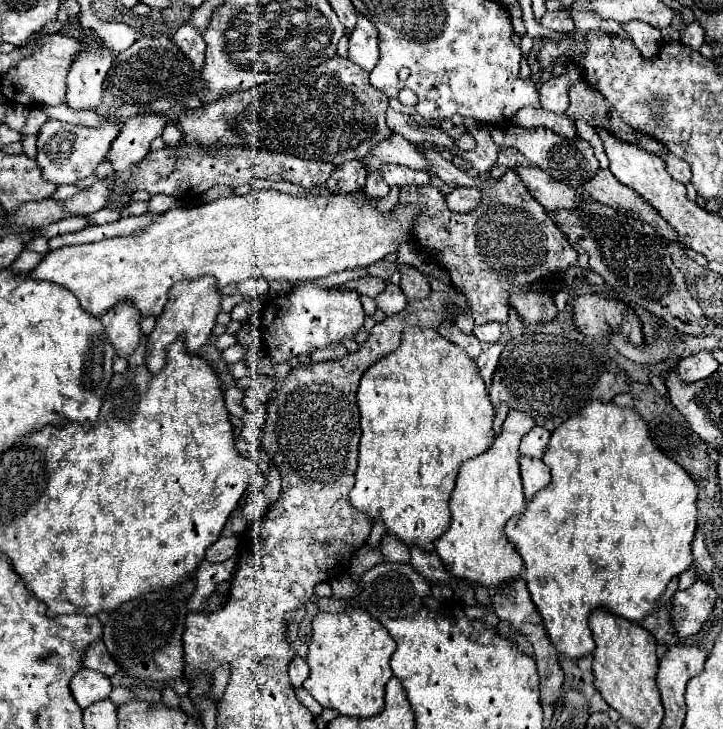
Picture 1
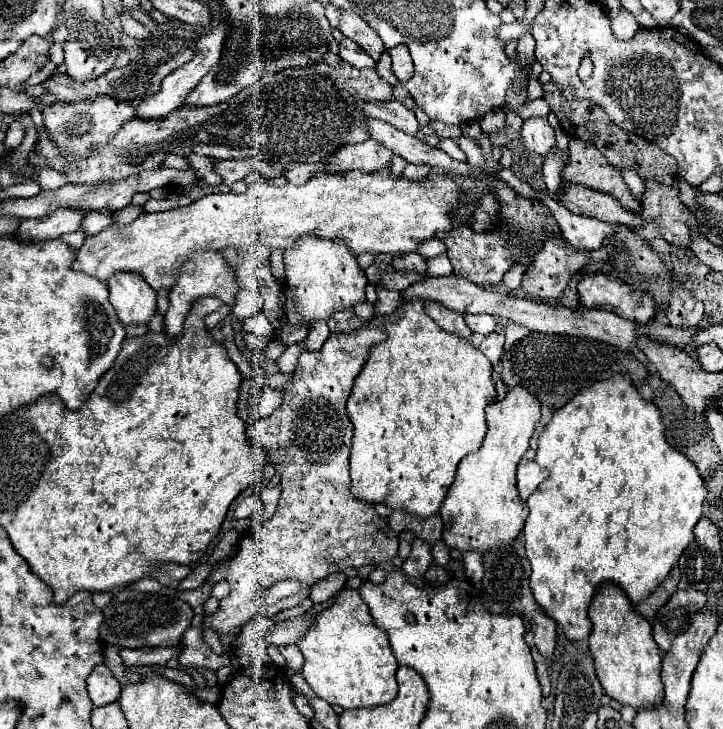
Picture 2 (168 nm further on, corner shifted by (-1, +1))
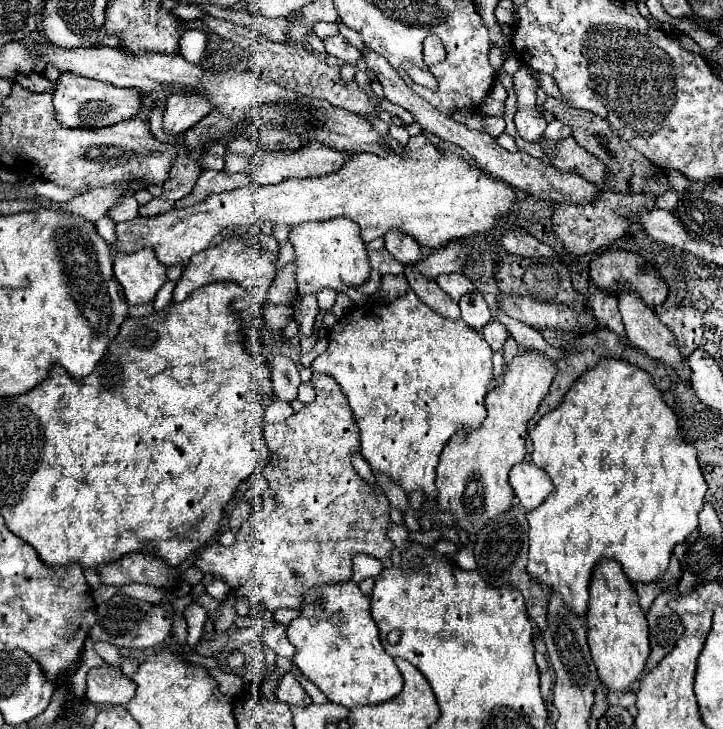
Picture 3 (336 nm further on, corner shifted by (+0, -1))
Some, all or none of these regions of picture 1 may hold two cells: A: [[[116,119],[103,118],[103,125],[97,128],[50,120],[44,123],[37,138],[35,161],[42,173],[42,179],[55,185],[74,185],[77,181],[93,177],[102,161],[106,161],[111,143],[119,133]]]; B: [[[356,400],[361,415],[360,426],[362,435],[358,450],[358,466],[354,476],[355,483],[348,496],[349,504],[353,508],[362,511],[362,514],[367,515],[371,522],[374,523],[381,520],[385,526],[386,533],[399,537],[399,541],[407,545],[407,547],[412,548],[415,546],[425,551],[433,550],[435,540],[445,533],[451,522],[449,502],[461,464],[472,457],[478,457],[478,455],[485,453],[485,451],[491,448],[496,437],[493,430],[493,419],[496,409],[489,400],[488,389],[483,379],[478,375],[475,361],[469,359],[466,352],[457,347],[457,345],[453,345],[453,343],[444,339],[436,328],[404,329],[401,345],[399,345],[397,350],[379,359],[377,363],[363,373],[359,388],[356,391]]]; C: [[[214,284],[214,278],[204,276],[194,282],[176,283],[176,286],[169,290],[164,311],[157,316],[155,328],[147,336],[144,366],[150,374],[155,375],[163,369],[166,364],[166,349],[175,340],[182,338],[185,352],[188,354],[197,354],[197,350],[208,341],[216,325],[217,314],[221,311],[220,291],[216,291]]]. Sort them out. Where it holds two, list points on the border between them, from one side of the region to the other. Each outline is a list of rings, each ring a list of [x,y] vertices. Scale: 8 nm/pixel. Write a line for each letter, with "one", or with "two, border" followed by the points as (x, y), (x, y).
A: one
B: one
C: one

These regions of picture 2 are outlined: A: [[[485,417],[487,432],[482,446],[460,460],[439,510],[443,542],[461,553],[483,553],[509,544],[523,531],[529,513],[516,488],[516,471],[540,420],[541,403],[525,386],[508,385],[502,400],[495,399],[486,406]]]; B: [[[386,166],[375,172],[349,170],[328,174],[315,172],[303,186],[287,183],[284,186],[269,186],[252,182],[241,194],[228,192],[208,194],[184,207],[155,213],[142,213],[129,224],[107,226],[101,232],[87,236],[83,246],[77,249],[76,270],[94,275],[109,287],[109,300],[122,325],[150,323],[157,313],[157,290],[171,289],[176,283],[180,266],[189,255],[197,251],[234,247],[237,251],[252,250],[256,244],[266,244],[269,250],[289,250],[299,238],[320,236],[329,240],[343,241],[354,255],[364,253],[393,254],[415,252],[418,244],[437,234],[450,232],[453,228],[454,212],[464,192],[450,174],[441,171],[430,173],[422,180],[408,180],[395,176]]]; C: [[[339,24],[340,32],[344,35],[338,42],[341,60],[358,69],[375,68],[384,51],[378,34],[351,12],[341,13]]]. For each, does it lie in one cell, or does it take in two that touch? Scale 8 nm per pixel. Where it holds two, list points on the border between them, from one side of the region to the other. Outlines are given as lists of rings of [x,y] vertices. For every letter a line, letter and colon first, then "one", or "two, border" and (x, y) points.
A: one
B: two, border (107, 282), (116, 271), (137, 271), (156, 291)
C: two, border (344, 37), (352, 39), (376, 62)

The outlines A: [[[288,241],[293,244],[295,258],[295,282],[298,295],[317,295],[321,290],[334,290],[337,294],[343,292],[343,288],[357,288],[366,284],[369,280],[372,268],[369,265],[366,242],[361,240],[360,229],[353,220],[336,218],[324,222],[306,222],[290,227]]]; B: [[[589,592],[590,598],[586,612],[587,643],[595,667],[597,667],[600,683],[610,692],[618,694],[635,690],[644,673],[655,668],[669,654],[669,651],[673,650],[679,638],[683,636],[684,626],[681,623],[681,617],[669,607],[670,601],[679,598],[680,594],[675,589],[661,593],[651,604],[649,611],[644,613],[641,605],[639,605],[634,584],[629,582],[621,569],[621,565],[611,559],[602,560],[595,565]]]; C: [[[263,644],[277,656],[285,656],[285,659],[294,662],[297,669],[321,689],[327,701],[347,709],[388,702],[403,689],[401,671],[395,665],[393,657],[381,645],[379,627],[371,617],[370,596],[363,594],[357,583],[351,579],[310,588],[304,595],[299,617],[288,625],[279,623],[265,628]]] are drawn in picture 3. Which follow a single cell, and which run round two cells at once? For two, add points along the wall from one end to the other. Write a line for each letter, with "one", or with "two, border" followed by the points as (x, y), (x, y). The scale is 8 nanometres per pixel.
A: one
B: two, border (646, 613), (650, 651), (645, 663), (644, 672)
C: two, border (286, 625), (286, 638), (295, 648), (293, 660)

